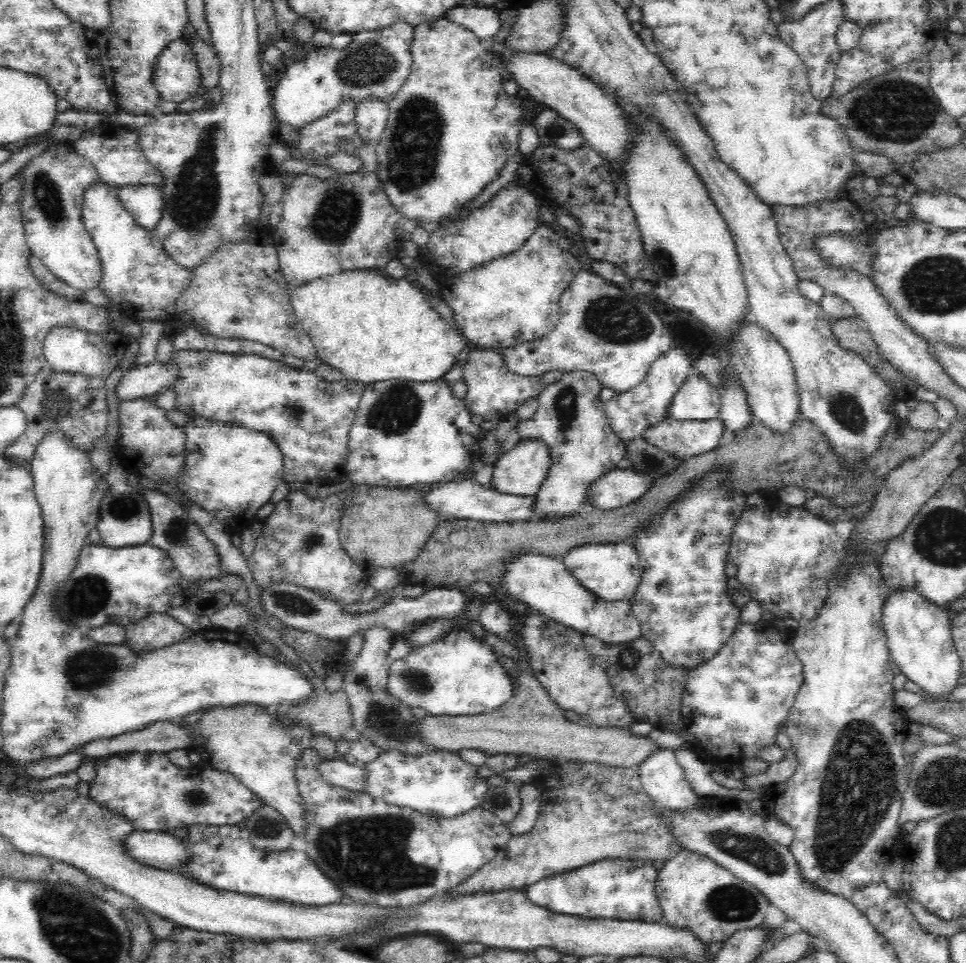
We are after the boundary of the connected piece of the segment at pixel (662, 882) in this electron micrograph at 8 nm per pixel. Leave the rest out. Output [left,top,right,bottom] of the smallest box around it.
[655,848,769,942]

